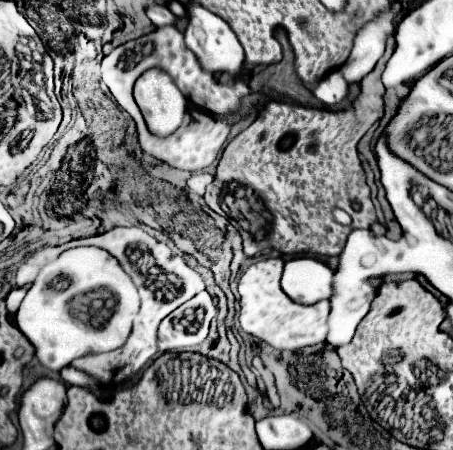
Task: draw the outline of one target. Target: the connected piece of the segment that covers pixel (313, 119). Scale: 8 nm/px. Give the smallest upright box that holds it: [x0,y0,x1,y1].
[204,37,394,257]

